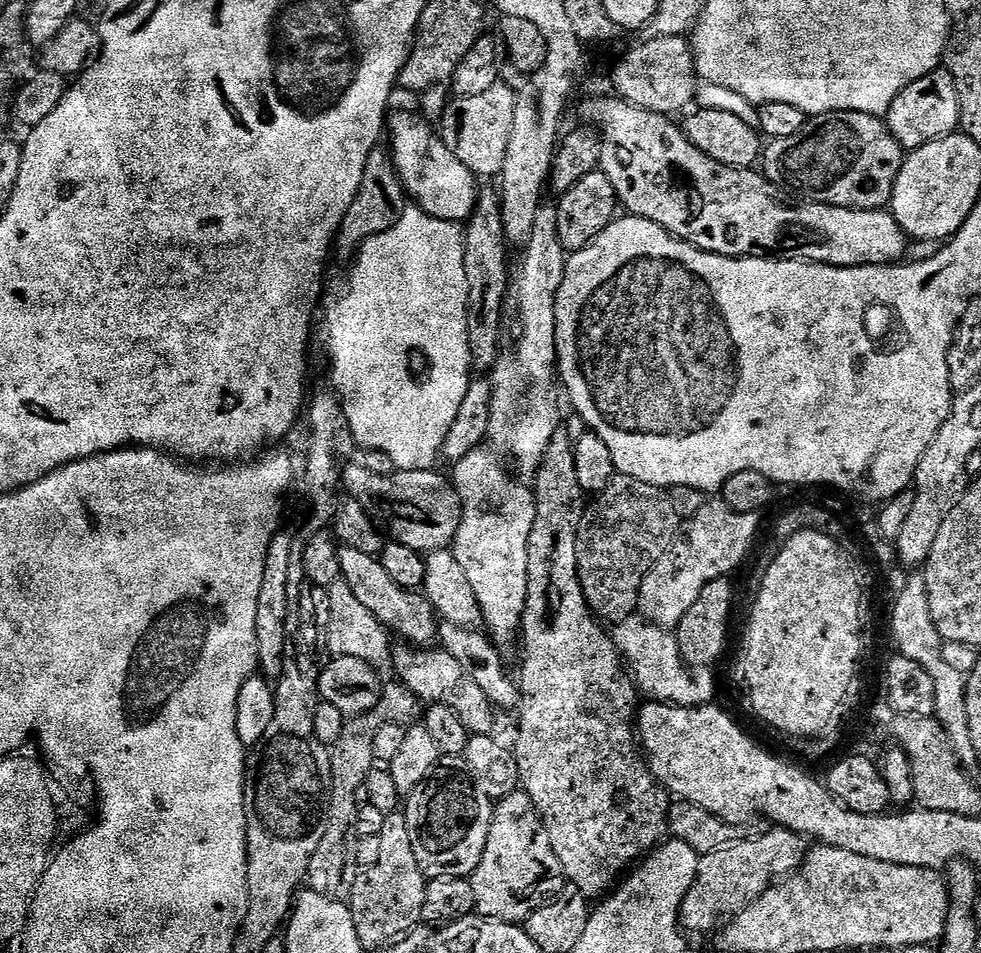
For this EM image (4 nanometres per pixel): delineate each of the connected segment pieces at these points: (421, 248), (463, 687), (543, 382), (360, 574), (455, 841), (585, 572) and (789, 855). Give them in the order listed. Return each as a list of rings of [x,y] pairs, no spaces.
[[[415,206],[405,207],[393,228],[380,232],[369,238],[355,253],[356,265],[348,276],[349,292],[337,304],[328,308],[328,352],[332,355],[332,384],[341,400],[344,401],[344,413],[352,431],[353,441],[361,449],[373,448],[382,450],[382,454],[390,454],[397,470],[402,472],[427,472],[435,469],[436,459],[441,459],[446,434],[458,418],[458,406],[462,406],[462,398],[466,398],[469,380],[473,379],[470,345],[467,342],[466,312],[467,286],[463,266],[464,238],[459,223],[451,220],[439,220],[426,214]]]
[[[406,648],[397,653],[395,651],[392,656],[392,663],[394,662],[394,668],[398,674],[397,679],[404,687],[410,689],[423,703],[450,706],[459,714],[462,724],[466,726],[471,735],[491,735],[494,730],[492,729],[494,706],[486,698],[486,694],[479,689],[474,678],[470,677],[470,674],[467,674],[466,670],[450,654],[446,654],[444,649],[432,648],[418,651],[414,648]]]
[[[555,207],[539,209],[528,243],[521,252],[524,253],[516,268],[516,281],[513,279],[510,284],[510,300],[516,303],[521,336],[509,352],[499,353],[499,359],[491,368],[492,397],[486,440],[493,449],[516,463],[517,473],[535,474],[550,438],[562,424],[556,358],[556,295],[564,281],[566,253],[558,238]]]
[[[342,546],[339,552],[339,566],[341,579],[350,586],[358,602],[361,602],[366,610],[370,610],[389,631],[398,632],[416,646],[428,646],[435,641],[438,634],[438,618],[432,604],[421,593],[407,592],[398,587],[377,557],[363,554],[362,550],[356,550],[354,547]]]
[[[460,766],[437,768],[425,784],[407,796],[402,811],[406,826],[410,826],[414,858],[418,858],[425,878],[471,877],[478,862],[482,862],[482,850],[486,850],[493,807],[493,801],[477,792],[472,777]]]
[[[617,475],[593,500],[596,501],[593,504],[591,501],[584,509],[584,516],[580,520],[580,536],[576,539],[578,574],[592,615],[601,622],[609,620],[609,625],[615,626],[623,624],[639,609],[642,582],[654,562],[666,554],[680,530],[682,520],[674,512],[671,498],[665,489],[638,482],[633,476]]]
[[[772,826],[769,829],[769,832],[764,832],[761,836],[752,836],[749,840],[741,838],[735,844],[727,844],[725,848],[701,855],[694,886],[690,886],[690,890],[684,893],[684,900],[680,904],[680,922],[685,933],[715,933],[725,921],[756,900],[773,882],[795,873],[803,865],[806,855],[805,837],[799,832],[791,832],[789,828]]]

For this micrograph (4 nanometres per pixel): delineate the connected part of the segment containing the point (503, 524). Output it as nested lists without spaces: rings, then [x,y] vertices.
[[[477,450],[466,454],[461,460],[455,461],[453,468],[456,469],[450,472],[452,487],[460,496],[462,509],[458,534],[450,551],[462,565],[462,570],[474,589],[474,598],[478,598],[487,635],[497,648],[504,650],[507,649],[507,644],[512,644],[515,640],[517,643],[520,636],[520,623],[526,606],[526,546],[530,542],[530,526],[534,526],[536,494],[529,485],[527,488],[526,485],[519,484],[515,480],[517,477],[504,469],[505,461],[495,451],[484,451]]]

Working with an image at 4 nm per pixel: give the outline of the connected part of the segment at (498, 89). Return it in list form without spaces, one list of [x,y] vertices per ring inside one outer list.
[[[504,83],[490,86],[490,90],[475,98],[457,96],[449,99],[444,115],[438,120],[438,135],[450,154],[478,178],[499,177],[502,162],[506,162],[506,146],[510,146],[510,130],[514,130],[517,89]]]

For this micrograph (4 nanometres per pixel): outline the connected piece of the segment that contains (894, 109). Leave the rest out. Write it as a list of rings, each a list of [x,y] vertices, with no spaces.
[[[943,66],[935,68],[930,74],[910,82],[894,98],[886,113],[886,123],[890,134],[905,150],[921,148],[935,140],[957,135],[960,128],[960,95],[954,82],[954,74]]]

